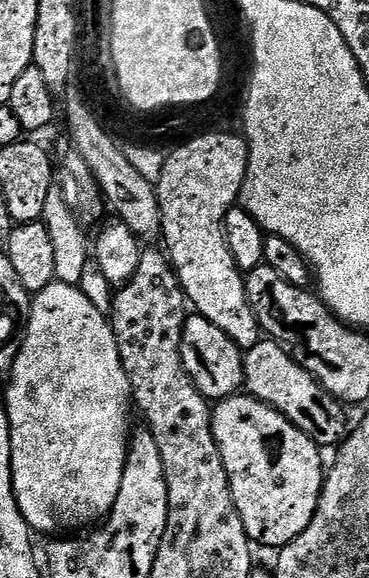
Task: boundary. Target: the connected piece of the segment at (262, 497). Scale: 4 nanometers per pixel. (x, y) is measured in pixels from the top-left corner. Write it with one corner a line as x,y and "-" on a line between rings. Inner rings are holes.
233,395
217,400
210,413
211,431
217,447
220,448
218,461
226,478
232,508
249,542
261,541
264,545
283,547
298,539
298,535
306,531
313,519
314,498
322,481
322,469
320,473
316,449
312,446
313,438
299,431
278,410
249,395

